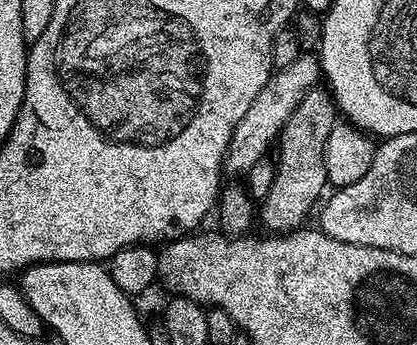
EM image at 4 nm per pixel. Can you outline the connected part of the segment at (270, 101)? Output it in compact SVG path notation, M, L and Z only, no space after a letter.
M300 53L297 61L293 65L278 68L272 74L271 80L257 93L257 98L253 100L253 105L249 105L245 117L237 121L233 129L233 137L229 141L229 149L223 158L223 170L228 176L246 176L257 161L261 161L268 154L267 150L272 150L273 144L279 136L280 129L287 123L289 117L293 115L293 109L301 103L305 93L309 93L313 88L320 86L321 68L318 54Z

